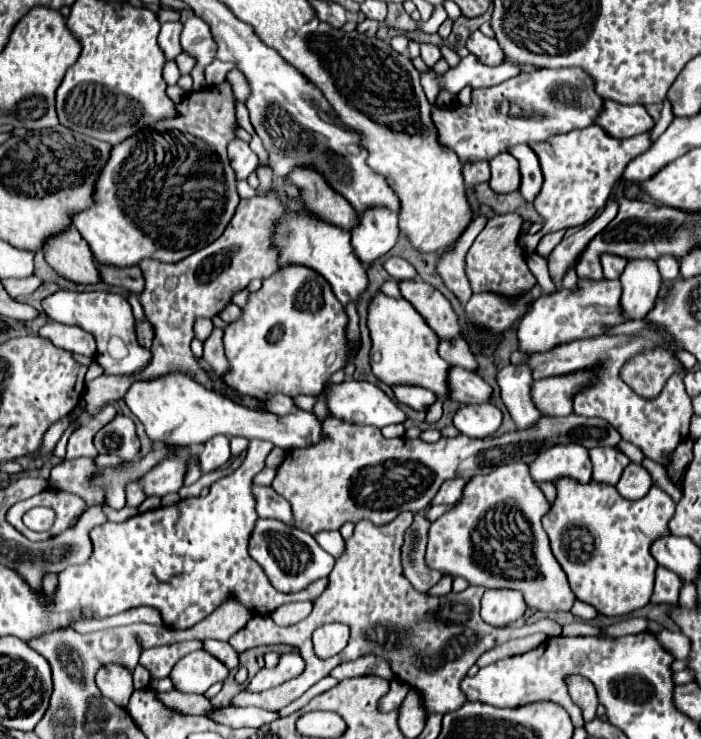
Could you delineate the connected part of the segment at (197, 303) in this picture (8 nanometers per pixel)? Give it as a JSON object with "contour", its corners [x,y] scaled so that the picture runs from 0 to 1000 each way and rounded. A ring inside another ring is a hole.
{"contour":[[[361,267],[344,272],[335,294],[324,304],[324,313],[301,332],[284,337],[255,356],[224,356],[221,350],[207,350],[198,364],[207,375],[207,391],[198,399],[198,410],[207,421],[210,434],[218,440],[218,488],[215,494],[193,510],[144,507],[121,521],[124,559],[136,562],[150,545],[173,540],[193,513],[218,513],[244,502],[258,502],[272,507],[278,516],[304,526],[295,505],[281,494],[270,464],[275,453],[275,437],[284,429],[304,429],[327,413],[330,402],[350,391],[361,378],[381,378],[395,361],[395,337],[387,332],[387,318],[392,302],[407,294],[407,280],[392,267]]]}

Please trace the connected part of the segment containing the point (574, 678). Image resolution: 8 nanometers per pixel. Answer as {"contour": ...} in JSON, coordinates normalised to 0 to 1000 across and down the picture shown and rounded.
{"contour":[[[812,913],[812,919],[806,919],[806,922],[809,922],[809,932],[812,932],[817,951],[832,965],[832,973],[835,976],[849,973],[849,962],[852,962],[854,949],[852,949],[852,938],[849,938],[846,924],[835,916],[826,916],[826,913]]]}

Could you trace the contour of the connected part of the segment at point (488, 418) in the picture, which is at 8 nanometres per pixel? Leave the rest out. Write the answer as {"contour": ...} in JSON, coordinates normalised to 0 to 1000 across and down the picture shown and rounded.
{"contour":[[[700,545],[658,548],[646,564],[646,575],[666,591],[692,594],[715,575],[715,556]]]}

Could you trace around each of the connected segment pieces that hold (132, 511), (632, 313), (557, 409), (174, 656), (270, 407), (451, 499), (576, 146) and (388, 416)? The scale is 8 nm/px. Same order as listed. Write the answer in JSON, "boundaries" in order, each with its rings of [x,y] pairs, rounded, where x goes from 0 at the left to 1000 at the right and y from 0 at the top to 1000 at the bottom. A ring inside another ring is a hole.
{"boundaries":[[[[150,682],[146,685],[146,689],[154,704],[160,706],[175,706],[197,696],[195,687],[183,685],[178,685],[173,690],[163,690],[161,687],[155,686],[155,683]]],[[[900,350],[886,372],[889,399],[886,415],[897,432],[917,432],[934,413],[937,396],[943,391],[943,372],[929,350]]],[[[837,499],[803,510],[783,510],[763,516],[757,524],[757,540],[772,562],[806,564],[815,562],[815,543],[823,529],[849,516],[852,502]]],[[[261,867],[261,870],[247,870],[247,873],[233,873],[233,876],[218,876],[204,881],[201,886],[201,897],[204,903],[210,903],[215,908],[218,919],[235,916],[244,911],[247,900],[267,884],[272,884],[272,878],[284,878],[281,867]]],[[[392,535],[392,537],[387,537],[378,545],[378,553],[384,559],[392,559],[392,562],[409,562],[409,559],[415,559],[418,551],[421,551],[418,540],[415,537],[407,537],[407,535]]],[[[649,645],[649,648],[641,648],[641,651],[635,651],[632,656],[629,656],[629,662],[623,664],[623,670],[618,673],[618,683],[626,683],[626,681],[632,681],[632,683],[646,683],[646,681],[652,681],[655,675],[658,675],[658,667],[660,667],[660,659],[663,659],[663,648],[660,645]]],[[[843,169],[803,183],[789,183],[772,194],[755,194],[755,199],[766,207],[777,242],[775,256],[763,269],[763,283],[777,299],[775,313],[766,318],[743,321],[743,334],[752,342],[760,342],[772,318],[783,313],[826,307],[835,304],[840,296],[846,296],[849,288],[863,280],[874,250],[889,237],[892,223],[909,210],[920,207],[929,199],[929,191],[926,180],[886,191],[869,185],[854,169]]],[[[492,516],[486,521],[469,524],[466,526],[466,545],[469,545],[469,559],[481,567],[489,567],[495,572],[509,572],[509,575],[532,575],[532,578],[549,578],[549,575],[566,575],[578,572],[581,562],[575,553],[558,543],[538,521],[524,518],[524,516]]]]}

